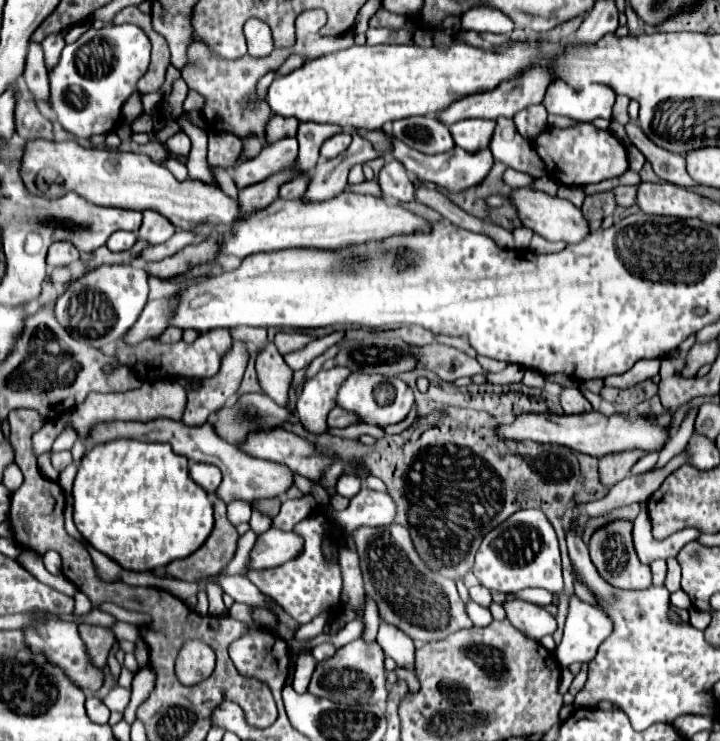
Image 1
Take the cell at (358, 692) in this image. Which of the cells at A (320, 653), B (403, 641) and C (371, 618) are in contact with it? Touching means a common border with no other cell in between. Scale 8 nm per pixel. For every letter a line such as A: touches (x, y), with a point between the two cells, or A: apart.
A: touches (329, 657)
B: touches (381, 647)
C: touches (367, 640)

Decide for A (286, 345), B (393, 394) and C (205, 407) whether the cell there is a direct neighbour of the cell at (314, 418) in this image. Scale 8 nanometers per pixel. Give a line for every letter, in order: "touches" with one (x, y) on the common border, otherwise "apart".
A: apart
B: touches (340, 387)
C: apart

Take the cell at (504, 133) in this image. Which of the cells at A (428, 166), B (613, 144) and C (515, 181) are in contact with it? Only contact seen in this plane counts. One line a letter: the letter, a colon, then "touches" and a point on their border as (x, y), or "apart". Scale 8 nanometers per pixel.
A: touches (492, 154)
B: touches (540, 157)
C: touches (521, 171)

